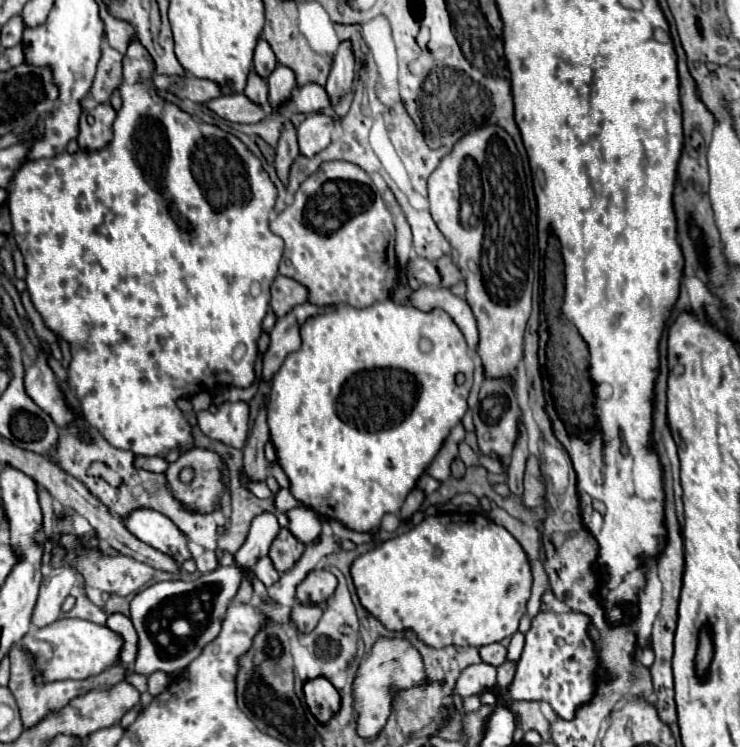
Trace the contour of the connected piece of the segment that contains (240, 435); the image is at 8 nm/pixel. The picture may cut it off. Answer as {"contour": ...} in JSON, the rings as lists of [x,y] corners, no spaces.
{"contour":[[[223,402],[215,414],[201,410],[197,424],[203,434],[233,448],[243,448],[247,438],[247,402]]]}

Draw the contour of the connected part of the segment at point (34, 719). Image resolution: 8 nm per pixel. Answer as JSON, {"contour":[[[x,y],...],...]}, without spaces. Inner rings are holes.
{"contour":[[[11,648],[11,680],[9,680],[9,690],[13,692],[15,700],[17,700],[17,706],[19,706],[19,712],[21,712],[21,720],[23,720],[23,726],[25,728],[31,728],[35,726],[43,716],[47,716],[51,710],[57,710],[57,708],[63,708],[71,698],[91,690],[95,684],[95,680],[85,680],[85,682],[77,682],[77,680],[63,680],[63,682],[51,682],[51,684],[45,684],[45,686],[35,686],[33,684],[33,676],[35,672],[31,670],[31,656],[21,652],[19,648]]]}

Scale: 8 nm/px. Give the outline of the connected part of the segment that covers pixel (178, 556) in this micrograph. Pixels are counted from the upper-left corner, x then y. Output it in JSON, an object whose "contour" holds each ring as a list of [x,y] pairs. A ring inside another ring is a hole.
{"contour":[[[137,510],[125,520],[125,528],[141,542],[163,554],[169,554],[177,564],[191,558],[187,536],[163,514],[155,510]]]}

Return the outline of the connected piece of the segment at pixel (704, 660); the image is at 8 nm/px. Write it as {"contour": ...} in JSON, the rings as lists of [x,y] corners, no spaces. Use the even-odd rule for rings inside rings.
{"contour":[[[703,630],[701,640],[699,640],[699,650],[697,650],[697,672],[705,672],[705,668],[709,668],[711,656],[713,656],[711,638],[709,638],[707,630]]]}

